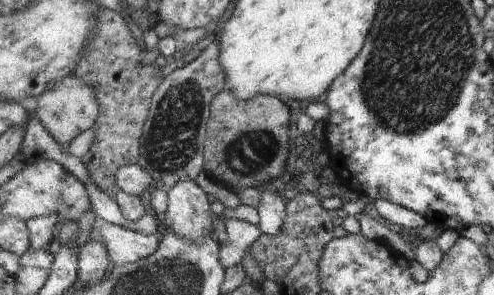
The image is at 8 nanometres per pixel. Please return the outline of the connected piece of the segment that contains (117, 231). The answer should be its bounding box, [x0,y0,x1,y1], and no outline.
[91,217,162,266]

